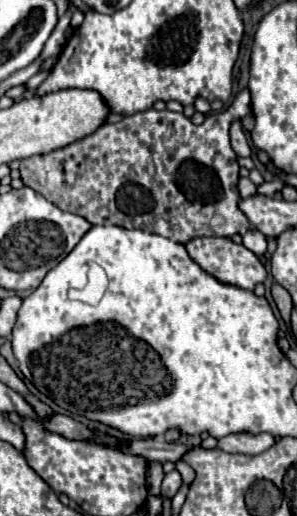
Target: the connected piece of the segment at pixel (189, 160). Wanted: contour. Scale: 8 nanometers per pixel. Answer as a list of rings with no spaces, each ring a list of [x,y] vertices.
[[[243,88],[221,112],[207,114],[203,124],[193,124],[183,112],[151,108],[125,116],[117,124],[105,124],[91,136],[85,136],[65,148],[23,160],[19,166],[21,180],[61,210],[83,216],[91,224],[139,228],[179,244],[187,244],[197,236],[243,236],[249,228],[249,220],[243,212],[239,212],[241,198],[235,186],[239,182],[239,164],[229,142],[229,128],[235,120],[243,120],[249,110],[251,96],[247,88]]]

